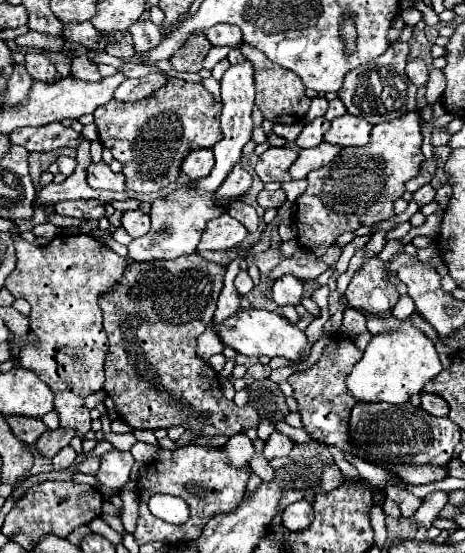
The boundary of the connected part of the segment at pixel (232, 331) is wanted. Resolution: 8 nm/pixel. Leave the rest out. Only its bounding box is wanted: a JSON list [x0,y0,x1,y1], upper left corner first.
[212,308,312,362]

